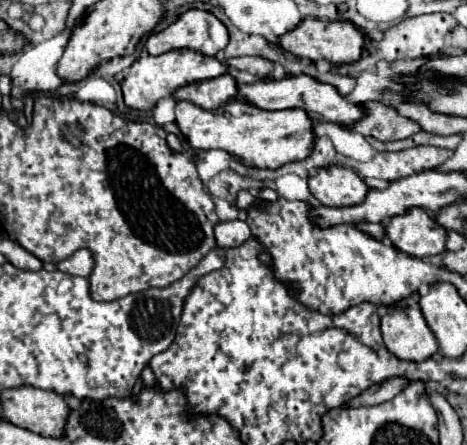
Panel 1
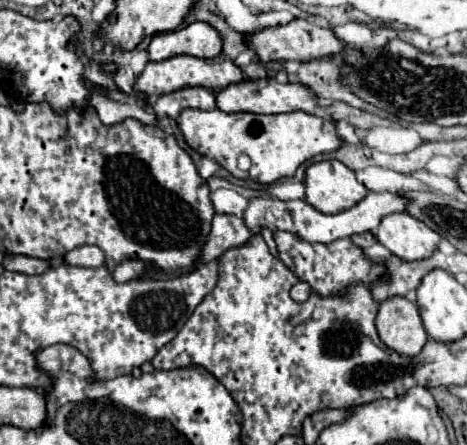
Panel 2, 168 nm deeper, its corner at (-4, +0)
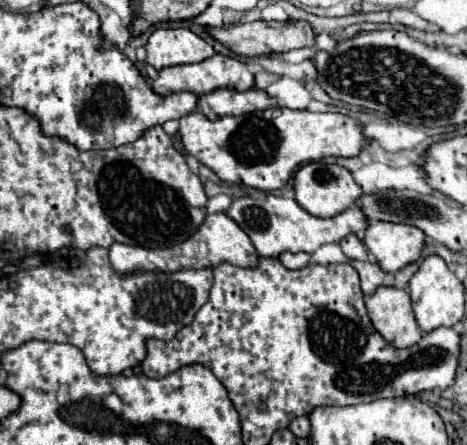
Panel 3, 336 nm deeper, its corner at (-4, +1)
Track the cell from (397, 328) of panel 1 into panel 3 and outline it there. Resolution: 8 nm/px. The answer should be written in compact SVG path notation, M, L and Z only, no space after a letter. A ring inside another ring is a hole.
M382 285L366 299L366 309L374 329L392 347L412 347L420 341L422 329L414 319L410 295L404 289L384 289Z

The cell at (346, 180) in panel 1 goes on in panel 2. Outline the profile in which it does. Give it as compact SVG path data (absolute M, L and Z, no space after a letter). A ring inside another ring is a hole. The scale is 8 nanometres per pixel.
M338 160L316 162L306 170L306 202L324 214L338 214L360 202L368 190Z

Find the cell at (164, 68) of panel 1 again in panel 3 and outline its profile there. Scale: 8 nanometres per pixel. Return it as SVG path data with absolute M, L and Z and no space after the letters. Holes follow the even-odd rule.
M212 55L210 59L200 61L200 63L166 67L160 71L158 79L152 83L152 89L160 95L168 95L168 93L176 93L176 91L190 91L196 95L204 95L204 93L210 93L210 91L220 89L220 87L228 87L228 89L236 89L236 91L248 91L254 87L254 75L250 73L248 65L240 59L226 57L226 55Z

